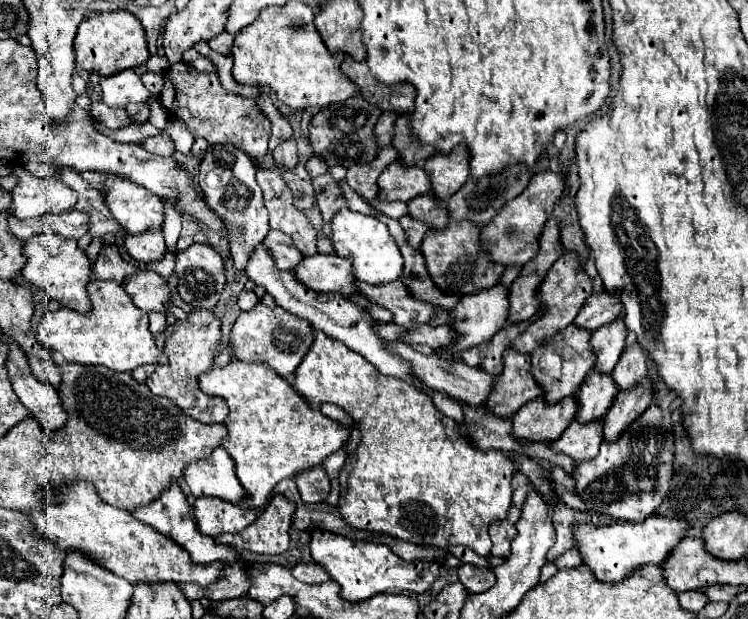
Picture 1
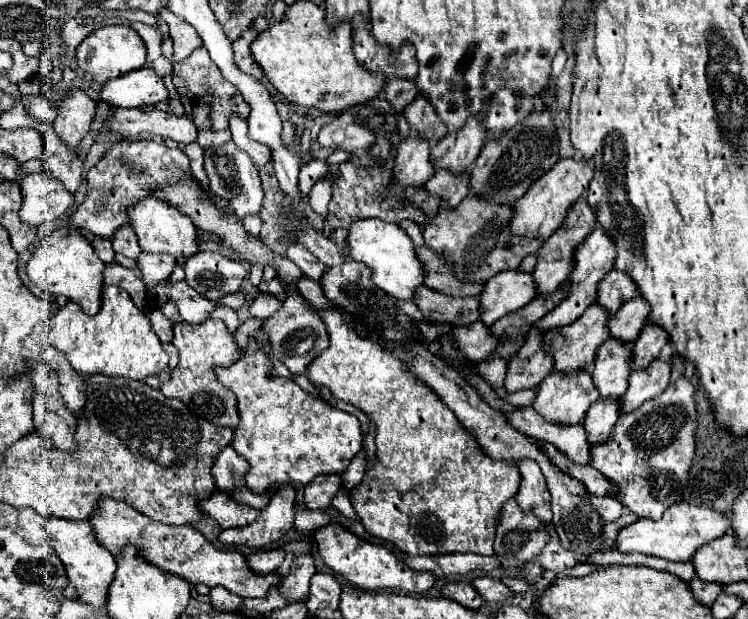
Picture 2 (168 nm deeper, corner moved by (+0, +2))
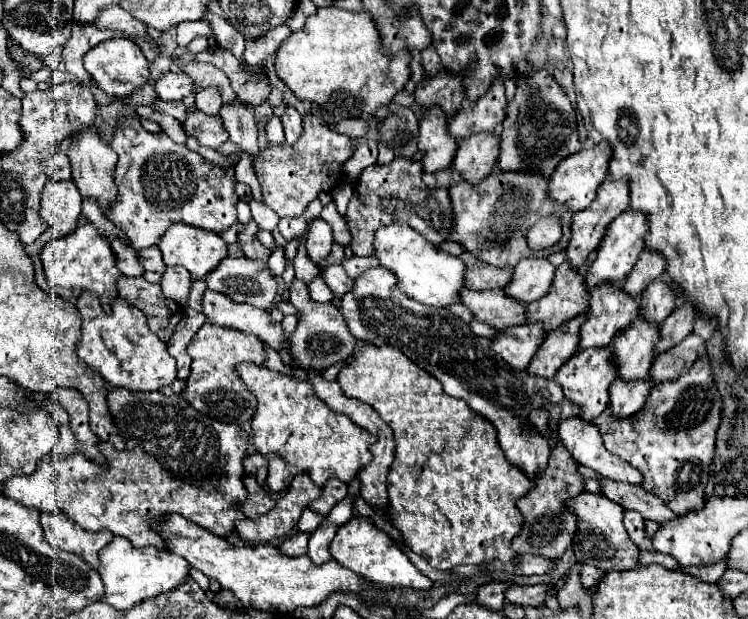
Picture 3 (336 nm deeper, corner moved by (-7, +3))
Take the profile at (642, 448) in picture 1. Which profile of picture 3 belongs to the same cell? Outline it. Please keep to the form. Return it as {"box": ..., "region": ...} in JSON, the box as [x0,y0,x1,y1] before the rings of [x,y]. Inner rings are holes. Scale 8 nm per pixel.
{"box":[593,360,721,514],"region":[[[697,360],[687,374],[675,382],[655,386],[645,406],[633,418],[613,418],[607,408],[593,424],[599,428],[605,448],[629,462],[643,476],[641,488],[665,498],[675,514],[685,514],[703,506],[709,464],[715,454],[715,432],[719,428],[721,398],[711,380],[709,360]]]}

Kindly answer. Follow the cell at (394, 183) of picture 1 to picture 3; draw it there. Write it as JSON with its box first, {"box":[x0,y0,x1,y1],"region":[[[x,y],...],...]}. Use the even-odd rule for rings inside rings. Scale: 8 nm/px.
{"box":[419,106,457,172],"region":[[[437,106],[425,110],[419,124],[419,152],[423,152],[423,172],[447,168],[457,152],[457,142],[447,134],[447,118]]]}

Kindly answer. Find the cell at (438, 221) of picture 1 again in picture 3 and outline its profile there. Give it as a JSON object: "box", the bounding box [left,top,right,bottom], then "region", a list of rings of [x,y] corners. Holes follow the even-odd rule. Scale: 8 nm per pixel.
{"box":[451,134,499,184],"region":[[[473,134],[465,142],[459,142],[459,150],[451,168],[461,174],[469,184],[477,184],[487,178],[499,154],[499,136],[495,134]]]}

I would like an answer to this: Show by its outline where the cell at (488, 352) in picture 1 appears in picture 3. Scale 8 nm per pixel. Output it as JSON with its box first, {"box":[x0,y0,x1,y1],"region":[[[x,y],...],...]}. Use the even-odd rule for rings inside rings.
{"box":[527,264,589,332],"region":[[[561,264],[555,272],[551,290],[527,306],[527,322],[543,322],[545,332],[561,326],[561,322],[575,318],[589,310],[589,292],[585,288],[585,264],[569,268]]]}

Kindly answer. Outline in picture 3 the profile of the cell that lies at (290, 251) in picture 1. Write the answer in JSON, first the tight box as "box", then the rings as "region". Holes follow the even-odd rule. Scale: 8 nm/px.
{"box":[321,264,353,298],"region":[[[329,264],[329,266],[325,266],[321,276],[325,278],[325,284],[329,286],[329,290],[333,290],[333,294],[339,296],[339,298],[353,288],[353,280],[347,276],[347,272],[343,270],[341,264]]]}

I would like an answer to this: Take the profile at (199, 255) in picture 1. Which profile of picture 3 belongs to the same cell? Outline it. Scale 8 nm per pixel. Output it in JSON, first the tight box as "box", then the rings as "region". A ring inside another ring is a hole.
{"box":[205,256,277,308],"region":[[[227,256],[209,278],[205,278],[207,288],[227,294],[237,302],[255,304],[259,308],[269,308],[277,296],[277,282],[271,270],[257,260],[231,258]]]}

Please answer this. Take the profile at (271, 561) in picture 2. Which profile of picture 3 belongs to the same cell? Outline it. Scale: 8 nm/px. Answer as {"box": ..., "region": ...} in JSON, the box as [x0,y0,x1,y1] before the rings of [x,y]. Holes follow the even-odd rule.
{"box":[279,532,309,556],"region":[[[297,532],[293,534],[289,540],[285,540],[279,550],[285,554],[285,556],[303,556],[307,552],[307,542],[309,542],[309,532]]]}

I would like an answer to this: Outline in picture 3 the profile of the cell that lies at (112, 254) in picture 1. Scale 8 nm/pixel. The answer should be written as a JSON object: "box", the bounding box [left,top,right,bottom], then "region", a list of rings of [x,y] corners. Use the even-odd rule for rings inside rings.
{"box":[117,276,183,342],"region":[[[121,276],[117,280],[119,296],[131,302],[133,306],[139,306],[139,310],[145,312],[149,328],[163,340],[169,342],[177,322],[183,316],[183,306],[163,296],[159,284],[147,282],[143,276],[129,278]]]}

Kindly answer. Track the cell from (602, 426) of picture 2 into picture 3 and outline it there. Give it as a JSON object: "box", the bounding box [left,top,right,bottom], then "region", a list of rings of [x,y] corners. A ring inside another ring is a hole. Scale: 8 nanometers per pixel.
{"box":[609,378,651,418],"region":[[[619,378],[613,380],[613,384],[609,386],[609,408],[613,412],[615,418],[631,418],[633,414],[637,414],[651,390],[651,382],[649,380],[637,380],[637,382],[623,382]]]}

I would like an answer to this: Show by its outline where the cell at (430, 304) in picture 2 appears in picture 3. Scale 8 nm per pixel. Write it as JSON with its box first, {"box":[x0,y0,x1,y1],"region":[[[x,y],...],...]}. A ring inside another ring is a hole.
{"box":[459,288,525,328],"region":[[[463,288],[459,300],[469,308],[477,320],[489,324],[491,328],[507,328],[525,322],[525,306],[513,298],[505,298],[501,290],[469,290]]]}

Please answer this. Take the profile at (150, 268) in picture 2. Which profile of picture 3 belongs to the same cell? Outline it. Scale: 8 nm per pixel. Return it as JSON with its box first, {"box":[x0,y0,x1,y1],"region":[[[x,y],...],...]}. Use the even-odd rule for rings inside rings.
{"box":[161,266,191,304],"region":[[[167,266],[165,272],[161,274],[161,290],[165,298],[171,298],[179,304],[187,302],[189,284],[191,284],[191,274],[183,266]]]}

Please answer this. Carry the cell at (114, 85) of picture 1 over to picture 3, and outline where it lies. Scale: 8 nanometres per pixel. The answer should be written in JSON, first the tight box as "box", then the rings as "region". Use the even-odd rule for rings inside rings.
{"box":[153,72,195,100],"region":[[[163,72],[155,84],[153,84],[157,98],[161,100],[181,100],[183,96],[195,92],[195,82],[187,74],[175,74],[175,72]]]}

